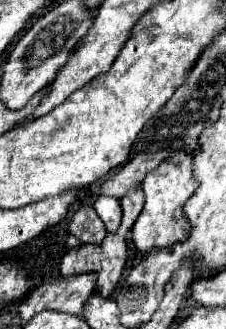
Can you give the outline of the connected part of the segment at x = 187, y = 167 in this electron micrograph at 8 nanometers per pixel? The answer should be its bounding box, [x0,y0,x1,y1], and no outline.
[133,151,199,253]

